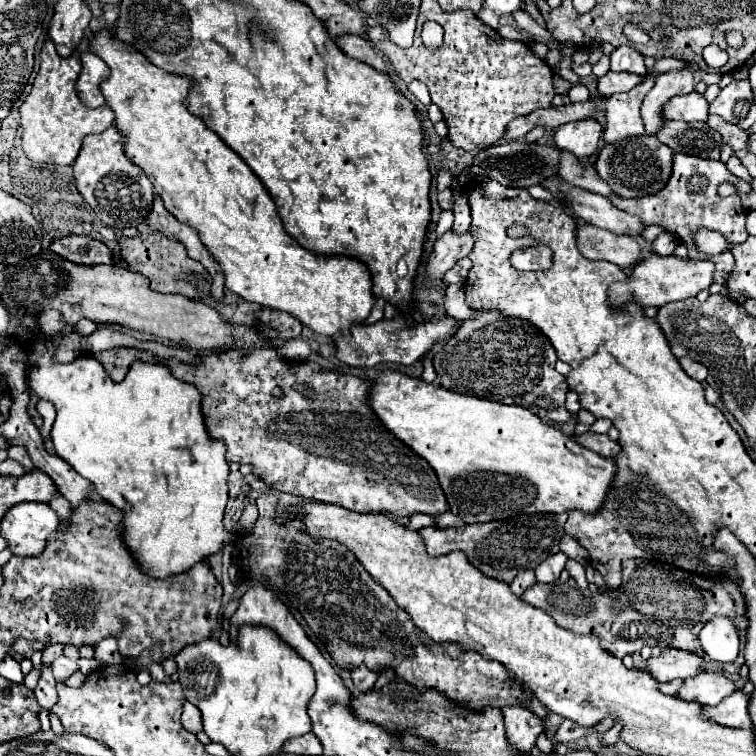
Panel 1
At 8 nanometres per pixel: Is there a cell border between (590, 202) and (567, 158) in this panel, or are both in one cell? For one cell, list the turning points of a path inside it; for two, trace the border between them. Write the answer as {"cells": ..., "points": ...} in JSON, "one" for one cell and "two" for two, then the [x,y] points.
{"cells":"two","points":[[559,176],[559,178],[562,178],[572,187],[585,189],[586,191],[609,198]]}

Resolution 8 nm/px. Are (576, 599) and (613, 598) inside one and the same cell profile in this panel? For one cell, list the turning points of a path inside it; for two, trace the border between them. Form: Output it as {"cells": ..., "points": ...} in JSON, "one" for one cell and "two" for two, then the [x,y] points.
{"cells":"one","points":[[595,599]]}

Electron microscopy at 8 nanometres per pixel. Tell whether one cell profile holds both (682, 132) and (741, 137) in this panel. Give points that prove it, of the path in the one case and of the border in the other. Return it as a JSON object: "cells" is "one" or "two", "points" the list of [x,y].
{"cells":"two","points":[[707,122],[707,124],[710,125],[712,129],[716,129],[716,131],[719,132],[719,134],[721,134],[724,143]]}

